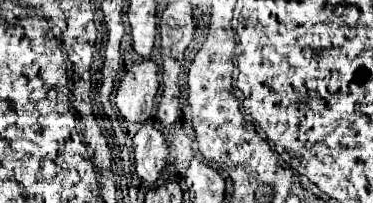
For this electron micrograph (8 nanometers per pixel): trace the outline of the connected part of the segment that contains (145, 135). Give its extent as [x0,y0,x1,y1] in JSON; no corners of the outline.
[133,122,167,186]

